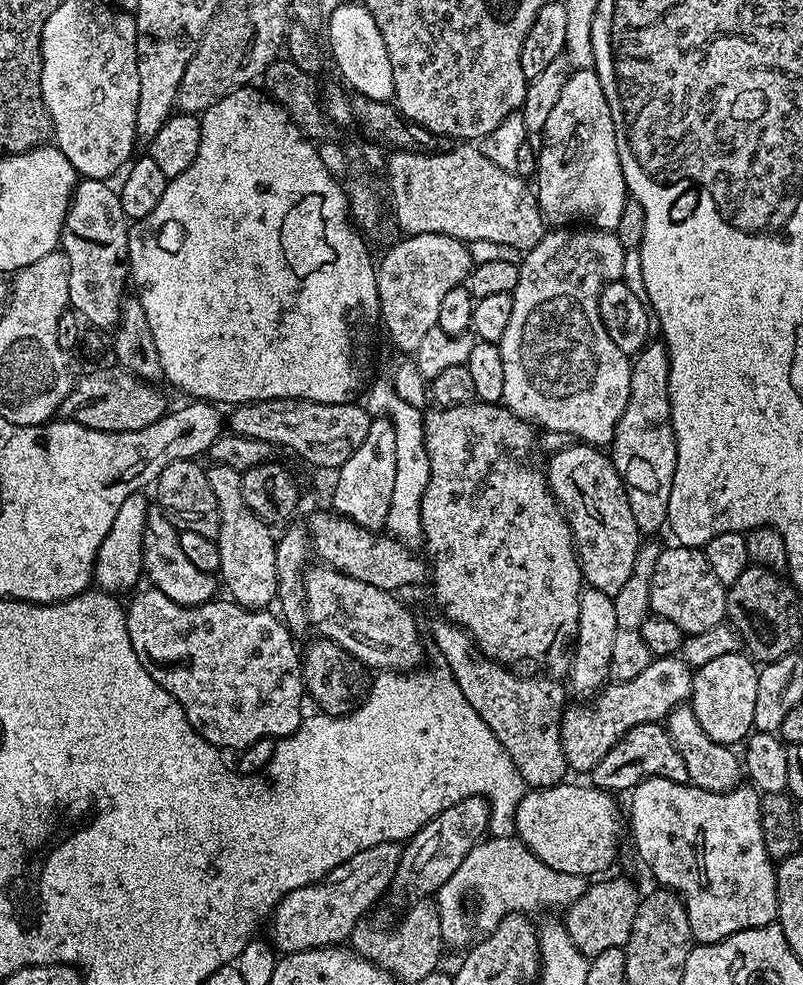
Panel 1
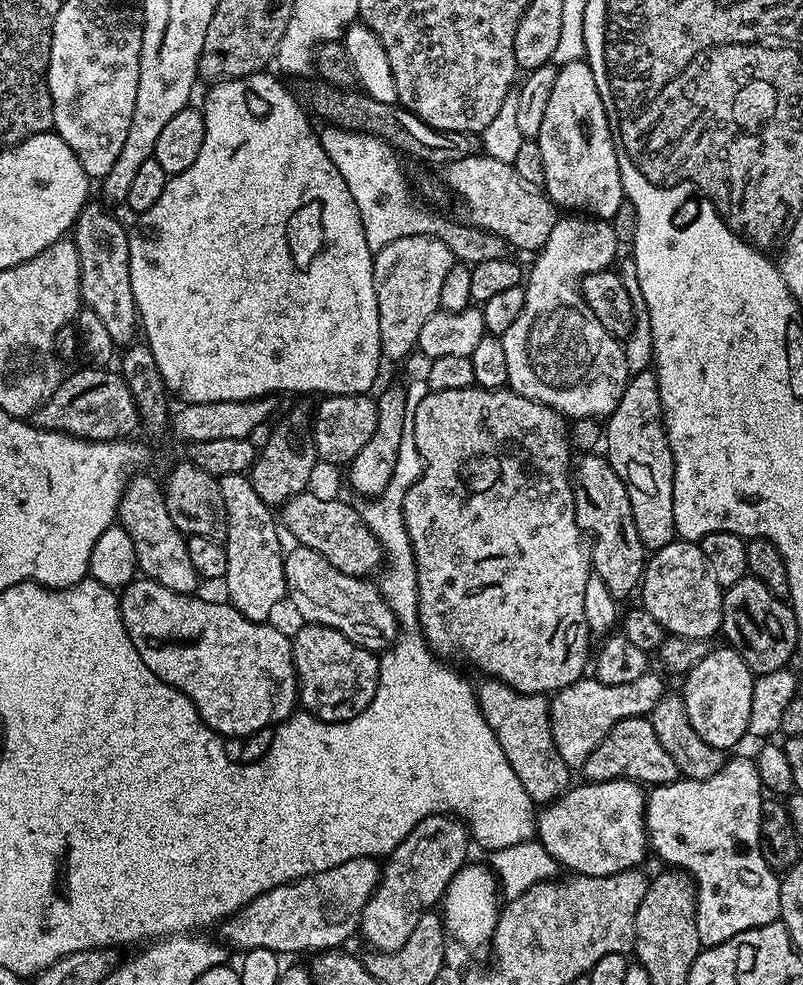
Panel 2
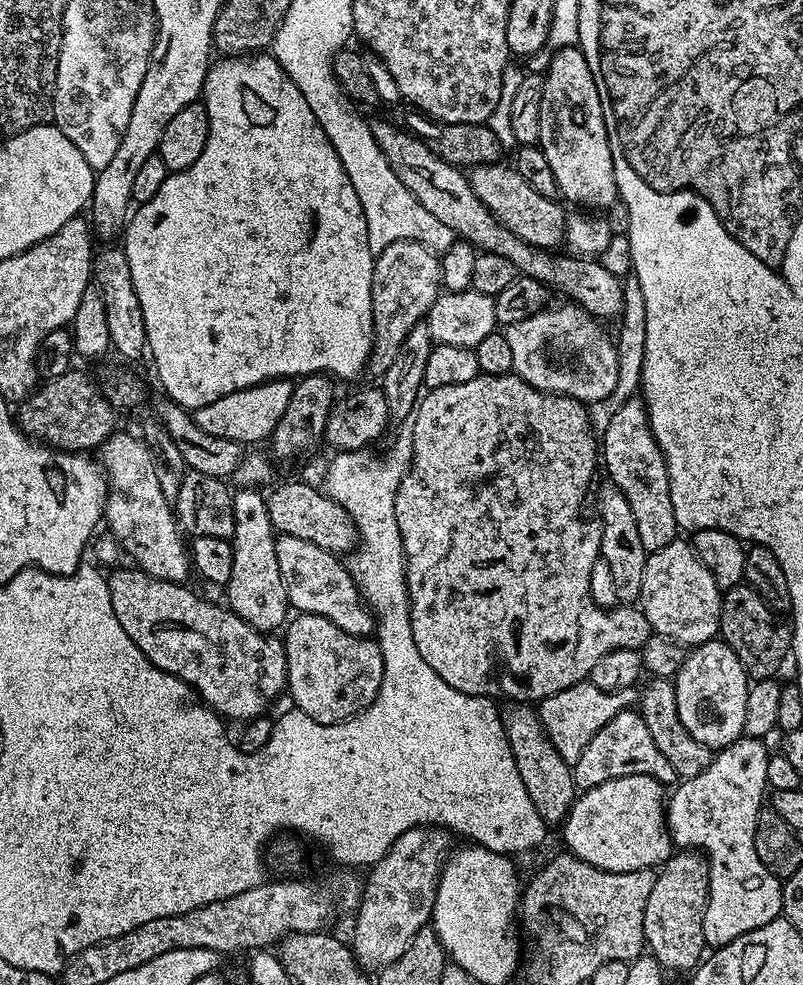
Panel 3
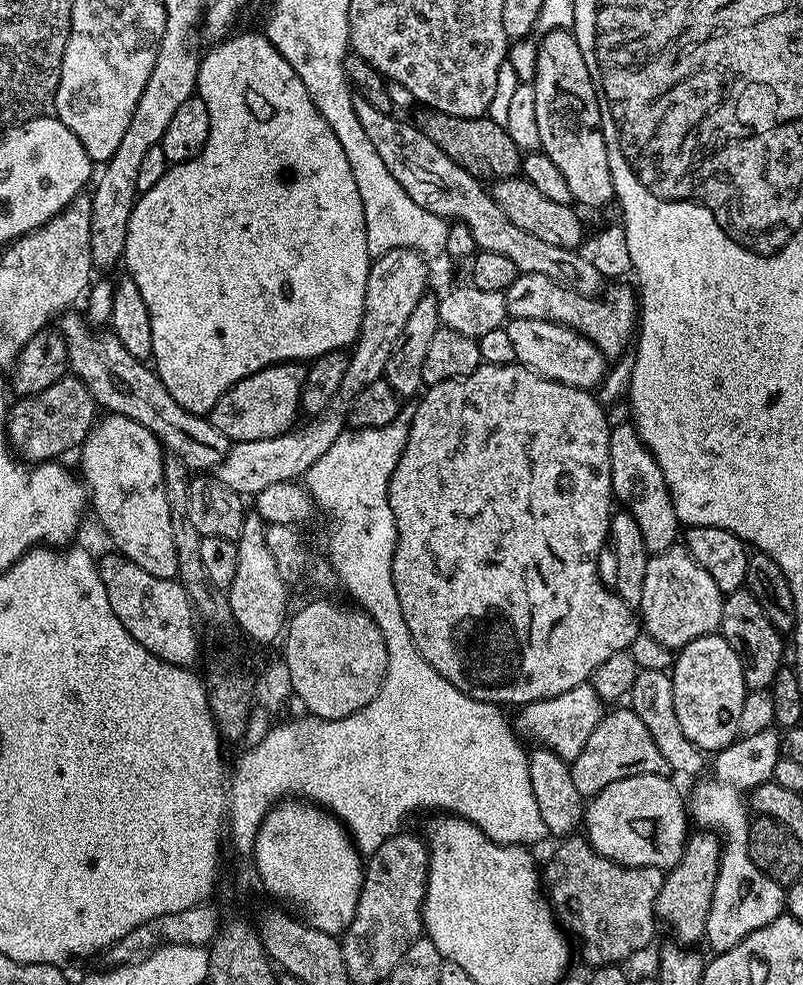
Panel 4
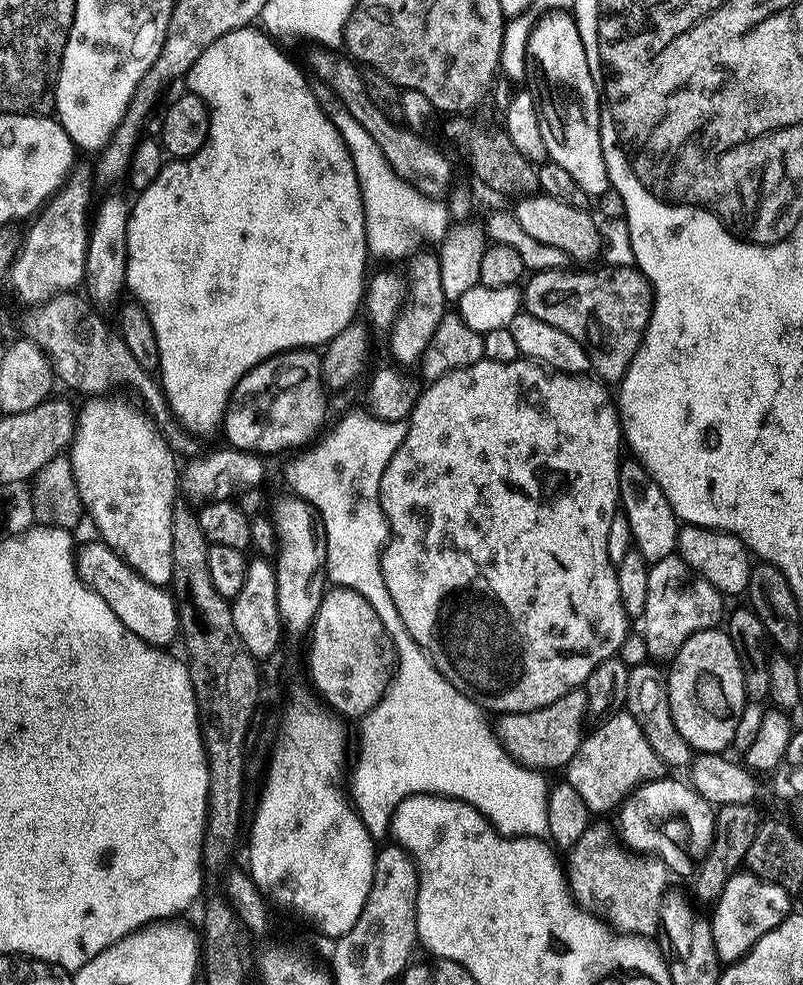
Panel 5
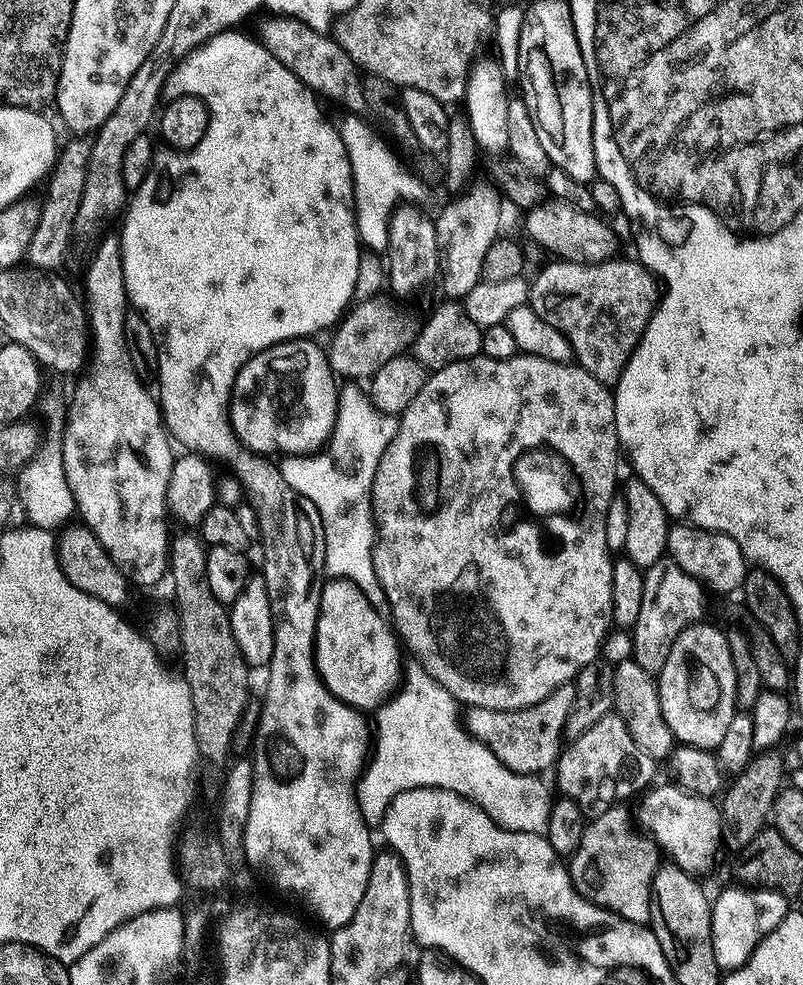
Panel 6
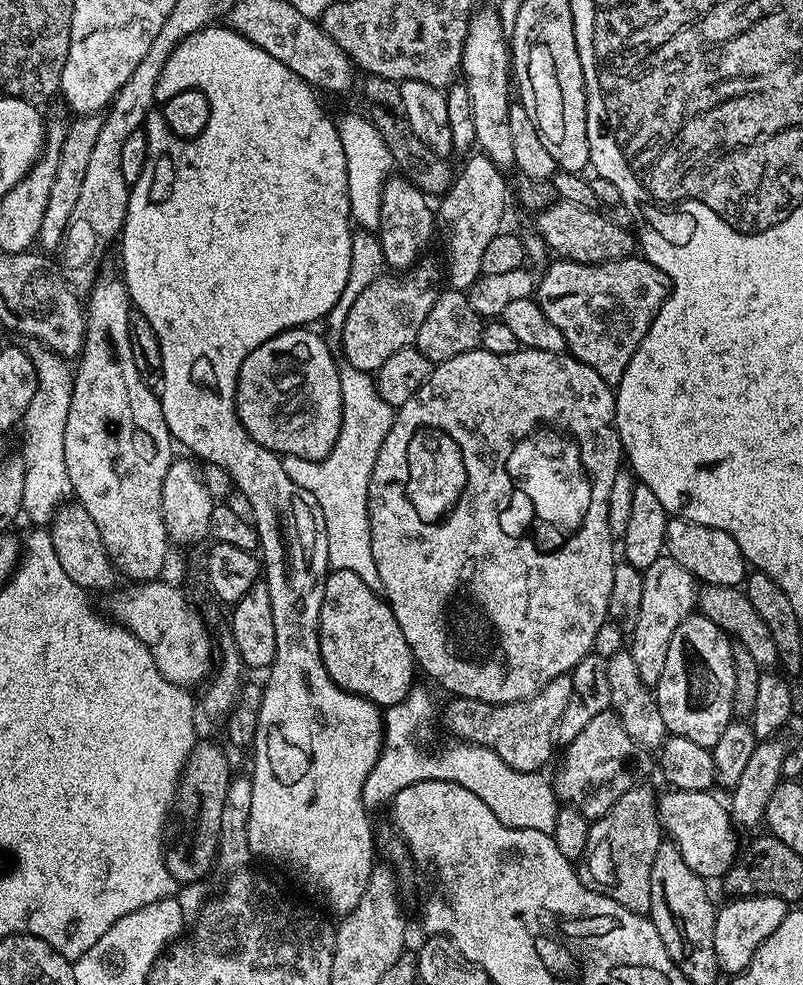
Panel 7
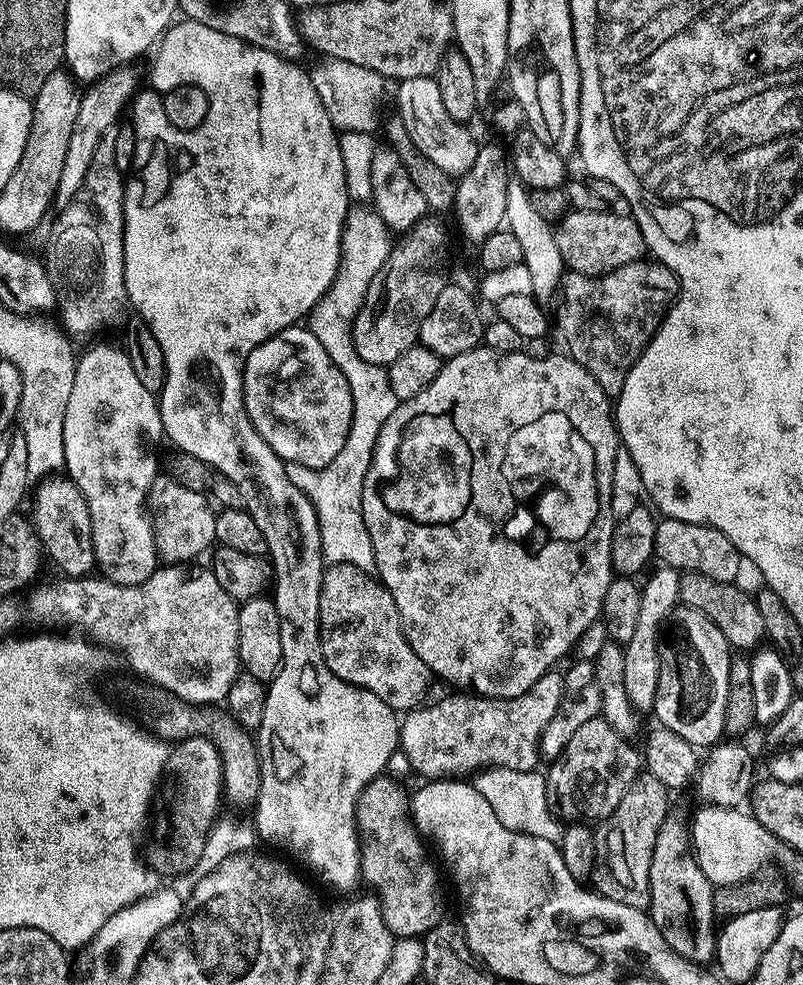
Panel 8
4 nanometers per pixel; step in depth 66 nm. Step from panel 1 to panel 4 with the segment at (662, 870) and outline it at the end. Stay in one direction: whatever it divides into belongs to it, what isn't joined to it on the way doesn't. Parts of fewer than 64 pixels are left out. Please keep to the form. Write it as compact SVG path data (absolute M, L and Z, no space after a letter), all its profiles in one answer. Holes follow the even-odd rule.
M769 730L758 732L747 738L738 738L728 748L715 753L714 760L716 765L712 768L712 777L709 780L701 779L696 789L690 796L690 820L693 825L705 828L705 833L715 834L722 838L723 848L720 853L720 870L718 872L718 882L714 888L714 898L710 906L710 914L706 918L706 944L713 949L713 953L719 954L729 952L734 946L738 946L754 930L774 922L786 908L786 892L782 887L781 881L772 880L763 872L754 866L754 862L748 853L748 842L750 839L750 808L746 803L746 797L751 793L753 788L759 784L765 784L767 780L772 779L776 764L782 758L782 736L779 731Z

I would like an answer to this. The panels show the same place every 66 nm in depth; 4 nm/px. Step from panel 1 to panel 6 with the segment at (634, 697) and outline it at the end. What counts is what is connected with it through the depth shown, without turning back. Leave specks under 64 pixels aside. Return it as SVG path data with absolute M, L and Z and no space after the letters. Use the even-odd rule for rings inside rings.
M563 684L557 692L542 698L529 708L491 712L485 708L473 708L468 717L469 727L483 740L488 748L507 768L515 772L544 774L555 765L561 751L560 739L565 739L564 724L573 706L574 688L572 684Z

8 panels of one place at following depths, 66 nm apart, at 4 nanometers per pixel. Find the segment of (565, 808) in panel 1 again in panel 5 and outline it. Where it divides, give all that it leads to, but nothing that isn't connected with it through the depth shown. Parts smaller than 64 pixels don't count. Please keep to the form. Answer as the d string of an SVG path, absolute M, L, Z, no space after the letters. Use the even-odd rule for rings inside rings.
M665 778L663 780L652 780L649 784L642 784L640 787L635 788L632 792L629 792L624 797L622 803L619 805L618 813L620 812L620 834L618 830L619 839L622 841L625 849L631 850L636 854L643 854L646 856L654 856L657 860L661 860L664 865L668 867L669 873L675 874L676 872L680 876L691 877L695 873L698 862L704 859L704 855L707 854L708 848L712 845L712 835L716 832L716 812L713 805L704 800L698 795L696 789L692 787L691 783L685 782L684 784L680 780L671 780L671 778Z

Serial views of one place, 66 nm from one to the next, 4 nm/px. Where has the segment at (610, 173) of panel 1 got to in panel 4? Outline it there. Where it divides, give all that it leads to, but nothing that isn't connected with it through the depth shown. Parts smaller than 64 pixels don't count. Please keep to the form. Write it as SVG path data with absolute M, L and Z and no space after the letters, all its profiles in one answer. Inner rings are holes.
M571 31L567 32L545 32L540 44L540 49L536 52L536 77L534 83L536 86L536 110L538 113L538 134L540 135L540 146L542 152L554 162L558 170L562 172L562 177L566 178L566 183L570 186L570 194L573 196L577 205L585 204L588 208L603 209L607 205L611 205L614 200L612 190L612 175L610 174L610 162L606 158L606 142L602 134L602 126L600 125L600 102L601 97L598 95L598 89L592 80L590 70L586 70L586 58L582 58L582 50L580 49L580 41L576 39Z

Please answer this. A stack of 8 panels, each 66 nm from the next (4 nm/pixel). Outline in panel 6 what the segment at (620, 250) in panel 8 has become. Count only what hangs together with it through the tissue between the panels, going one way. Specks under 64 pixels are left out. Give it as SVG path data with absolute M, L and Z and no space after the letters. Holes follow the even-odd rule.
M555 198L545 199L543 203L527 209L524 228L536 244L541 244L553 257L569 260L575 264L601 264L603 260L613 259L612 250L618 239L609 225L599 215L580 212L574 207Z

